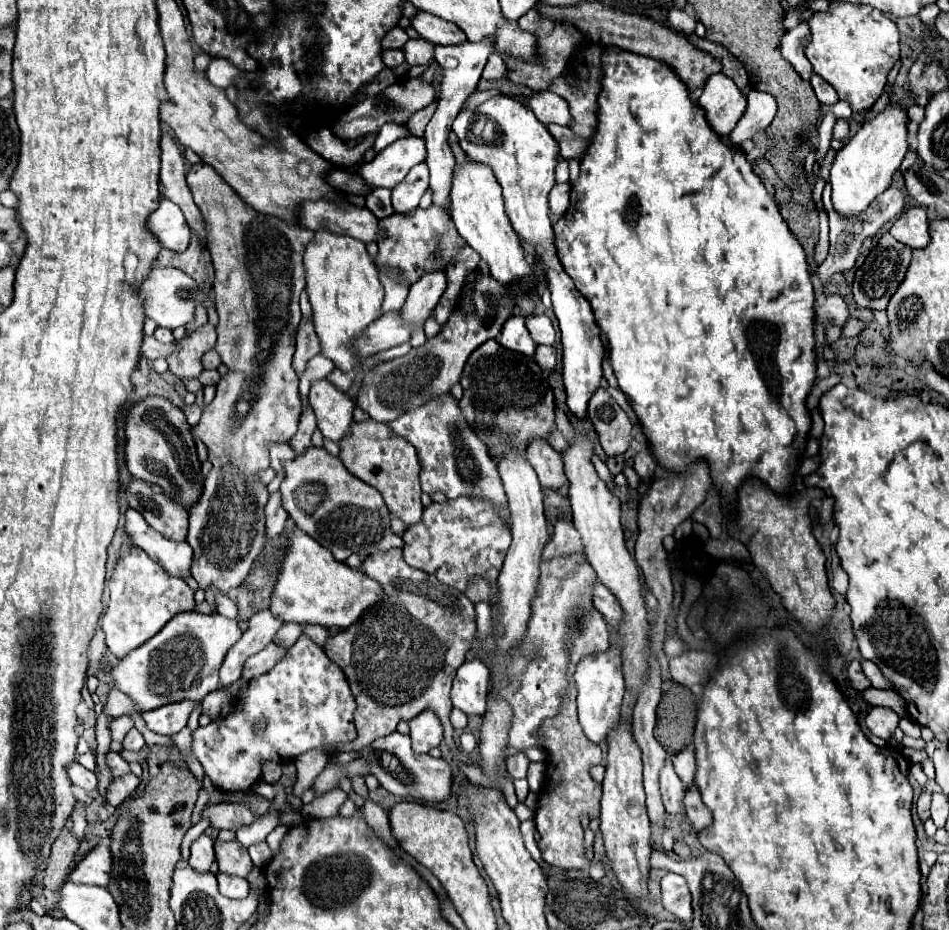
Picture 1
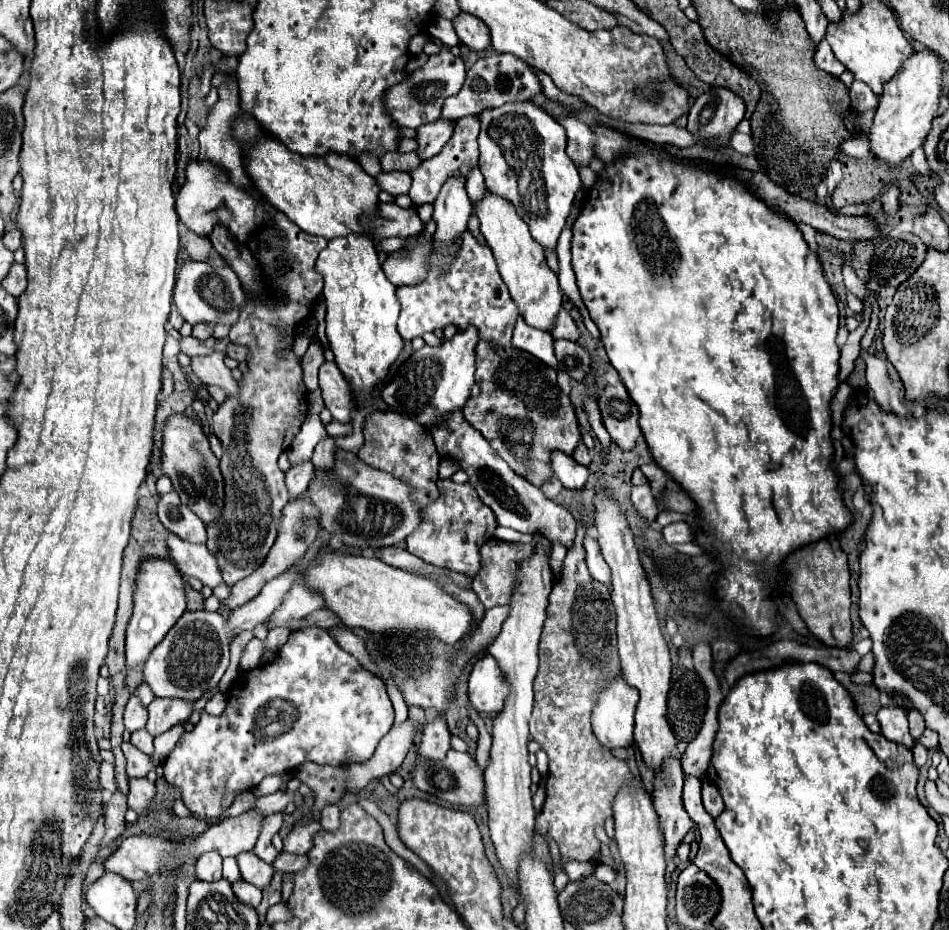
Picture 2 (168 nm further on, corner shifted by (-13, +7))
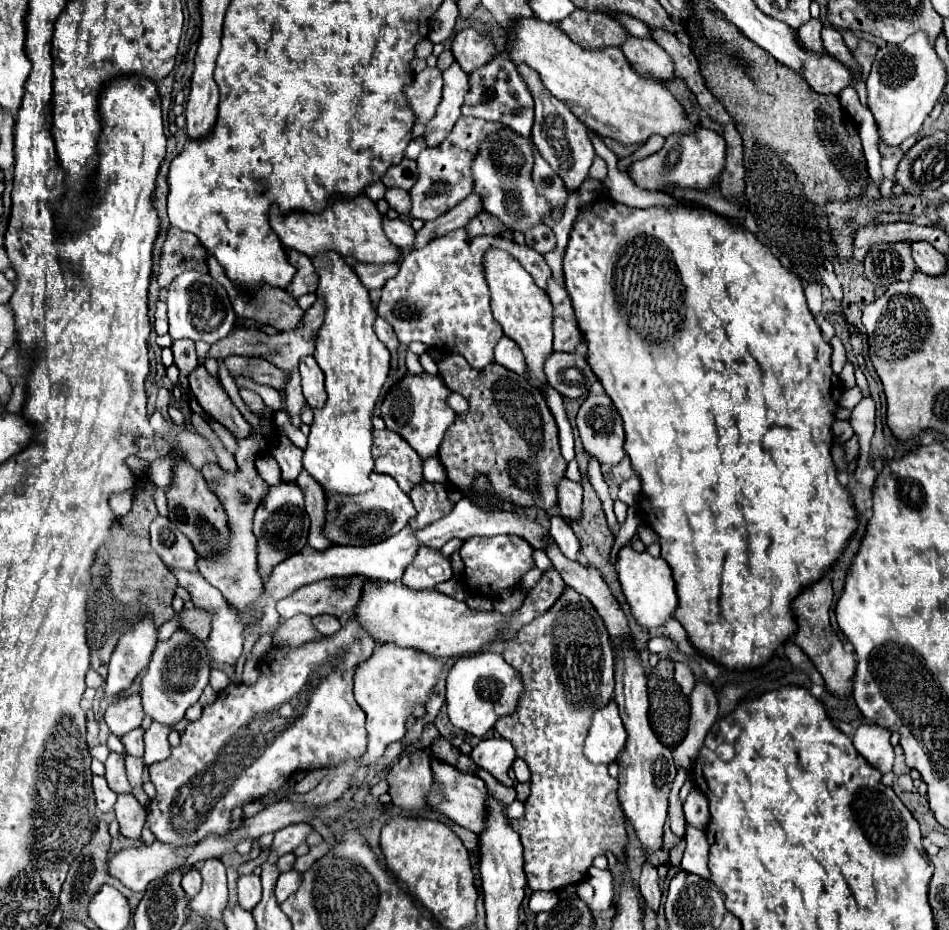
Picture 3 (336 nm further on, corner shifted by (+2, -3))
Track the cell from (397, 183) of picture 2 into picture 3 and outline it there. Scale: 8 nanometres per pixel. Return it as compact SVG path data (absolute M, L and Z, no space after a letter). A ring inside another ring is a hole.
M389 188L385 194L385 200L399 216L407 216L411 212L411 196L409 196L409 192L405 192L401 188Z

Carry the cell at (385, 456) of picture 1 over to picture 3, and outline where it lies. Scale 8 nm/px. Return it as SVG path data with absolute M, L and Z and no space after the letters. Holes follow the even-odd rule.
M393 430L373 432L373 458L375 472L393 476L403 492L409 492L423 480L421 458Z

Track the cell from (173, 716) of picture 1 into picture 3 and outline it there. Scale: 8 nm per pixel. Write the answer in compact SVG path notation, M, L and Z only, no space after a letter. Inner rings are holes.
M135 728L127 732L125 736L121 736L121 742L129 756L143 756L143 730L141 728Z

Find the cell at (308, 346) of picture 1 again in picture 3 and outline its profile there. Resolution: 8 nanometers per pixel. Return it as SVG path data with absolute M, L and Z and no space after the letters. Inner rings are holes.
M293 370L291 374L291 380L285 388L285 394L287 394L287 400L285 400L285 406L287 406L287 412L291 416L301 416L301 408L305 404L305 398L303 398L303 392L301 392L301 384L299 384L299 372Z

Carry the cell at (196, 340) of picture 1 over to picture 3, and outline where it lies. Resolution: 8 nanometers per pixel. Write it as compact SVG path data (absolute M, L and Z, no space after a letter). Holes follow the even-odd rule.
M199 366L189 376L189 386L201 408L219 424L223 424L235 438L247 438L251 434L251 424L241 416L237 406L231 402L227 392L221 388L219 380L213 378L203 366Z

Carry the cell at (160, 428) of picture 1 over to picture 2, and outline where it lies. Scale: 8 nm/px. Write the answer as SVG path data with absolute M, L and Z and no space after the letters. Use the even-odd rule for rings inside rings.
M172 414L162 430L162 464L160 470L168 476L178 492L180 500L206 524L220 516L224 506L224 482L218 466L218 458L212 454L202 424L186 414Z

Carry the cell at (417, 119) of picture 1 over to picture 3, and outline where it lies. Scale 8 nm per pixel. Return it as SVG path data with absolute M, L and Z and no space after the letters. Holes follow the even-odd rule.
M505 55L497 56L485 68L469 74L469 92L463 102L463 116L483 118L483 120L497 120L505 126L513 128L523 138L531 140L531 126L533 126L533 98L513 62Z

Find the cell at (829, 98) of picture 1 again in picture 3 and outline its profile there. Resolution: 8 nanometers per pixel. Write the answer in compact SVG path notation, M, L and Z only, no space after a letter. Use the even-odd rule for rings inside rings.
M811 18L807 24L803 24L803 26L799 28L801 44L805 44L805 48L809 48L811 52L821 52L821 50L823 50L821 28L823 28L821 18Z

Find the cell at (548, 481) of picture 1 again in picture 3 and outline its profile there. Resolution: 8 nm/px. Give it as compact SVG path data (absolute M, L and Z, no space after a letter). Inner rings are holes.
M563 478L557 488L557 496L559 496L559 506L557 506L559 514L567 520L579 520L581 518L581 502L583 502L581 484Z

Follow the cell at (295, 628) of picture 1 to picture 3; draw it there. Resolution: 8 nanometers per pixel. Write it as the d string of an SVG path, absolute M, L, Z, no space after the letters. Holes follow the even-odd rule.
M315 616L313 624L319 630L319 634L323 634L323 636L331 636L341 628L341 622L335 616Z

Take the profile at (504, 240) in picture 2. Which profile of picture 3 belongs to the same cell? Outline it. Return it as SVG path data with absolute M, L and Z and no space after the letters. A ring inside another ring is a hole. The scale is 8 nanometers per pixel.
M491 248L485 254L485 276L491 290L491 308L495 320L503 326L505 336L515 340L525 356L527 364L527 380L541 392L547 384L547 376L543 370L545 360L553 354L553 306L549 302L547 292L541 292L537 284L533 284L533 278L503 250Z

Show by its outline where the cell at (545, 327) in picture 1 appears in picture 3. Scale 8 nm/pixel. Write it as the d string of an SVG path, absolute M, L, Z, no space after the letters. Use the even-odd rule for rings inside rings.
M555 318L553 320L553 332L555 332L555 350L563 352L575 352L579 344L583 344L583 332L579 330L575 320L565 320L565 318Z

